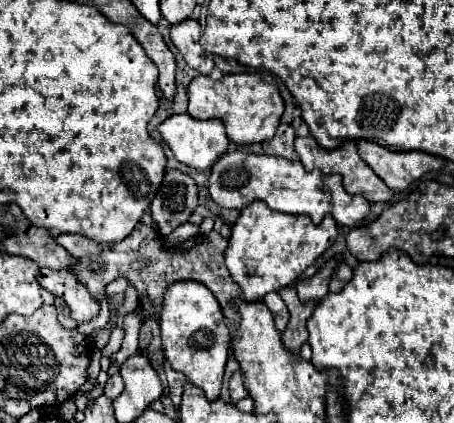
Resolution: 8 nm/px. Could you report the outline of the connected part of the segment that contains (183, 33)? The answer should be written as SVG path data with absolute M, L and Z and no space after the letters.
M186 19L178 25L172 25L170 39L190 69L198 71L200 75L210 75L214 69L214 59L200 45L200 23L196 19Z

